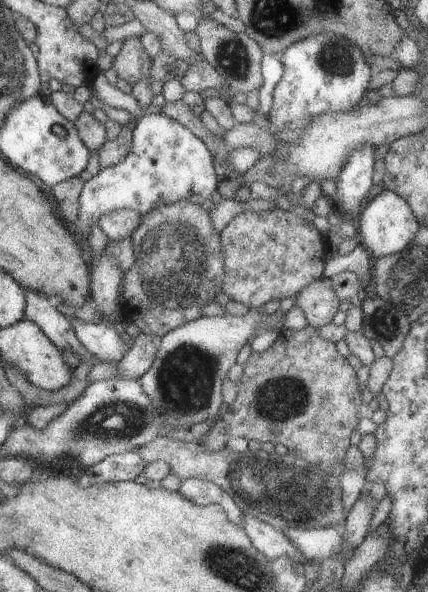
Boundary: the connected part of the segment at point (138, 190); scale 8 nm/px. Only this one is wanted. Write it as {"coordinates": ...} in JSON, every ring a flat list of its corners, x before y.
{"coordinates":[[150,113,143,115,132,130,131,144,127,145,129,151,125,157,118,160,115,165,101,169,84,184,80,194,79,216,72,228,82,240,86,252,87,230,89,224,97,223,102,214,117,209,131,209,140,214,151,209,164,207,169,203,188,200,196,205,202,205,205,200,211,200,211,194,218,189,218,178,214,169,214,159,205,143,193,134,185,125,173,120,165,114]]}

